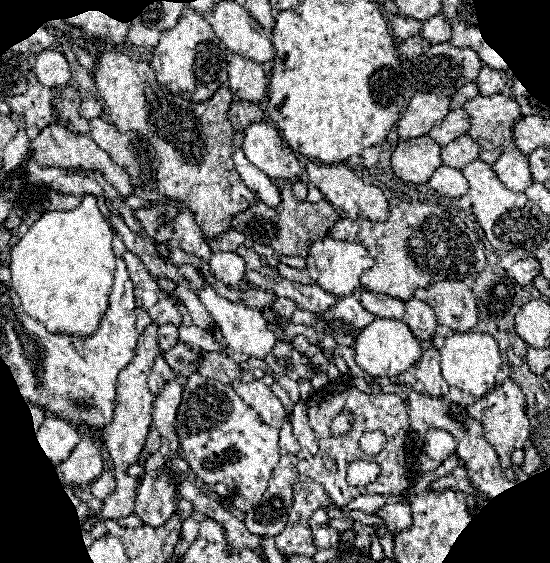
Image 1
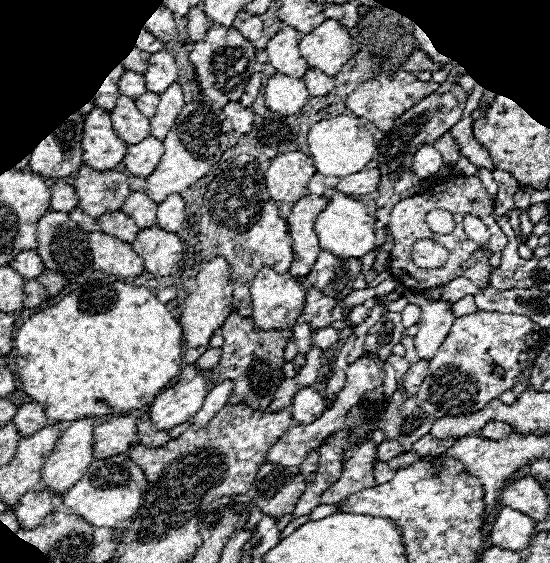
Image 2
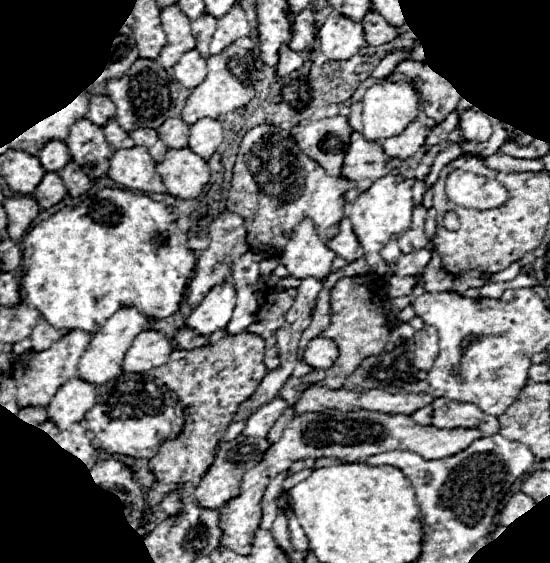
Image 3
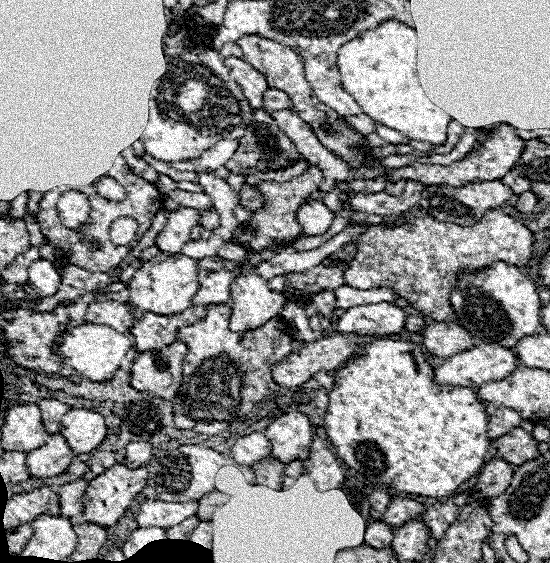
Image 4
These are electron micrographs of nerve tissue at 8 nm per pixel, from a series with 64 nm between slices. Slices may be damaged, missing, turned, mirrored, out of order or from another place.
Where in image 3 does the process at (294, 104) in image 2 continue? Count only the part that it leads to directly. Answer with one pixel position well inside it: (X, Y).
(340, 38)

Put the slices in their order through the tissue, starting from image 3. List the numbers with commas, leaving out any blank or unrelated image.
3, 4, 1, 2

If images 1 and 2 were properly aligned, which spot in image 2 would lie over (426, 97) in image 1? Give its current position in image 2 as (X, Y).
(94, 252)

